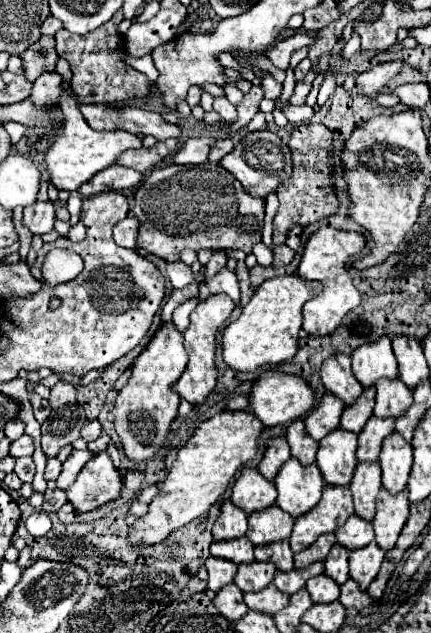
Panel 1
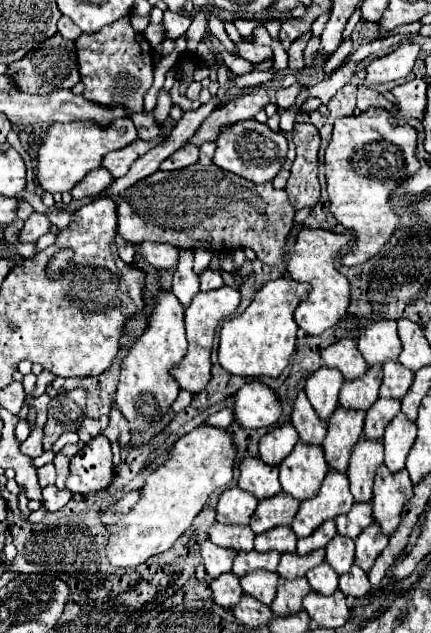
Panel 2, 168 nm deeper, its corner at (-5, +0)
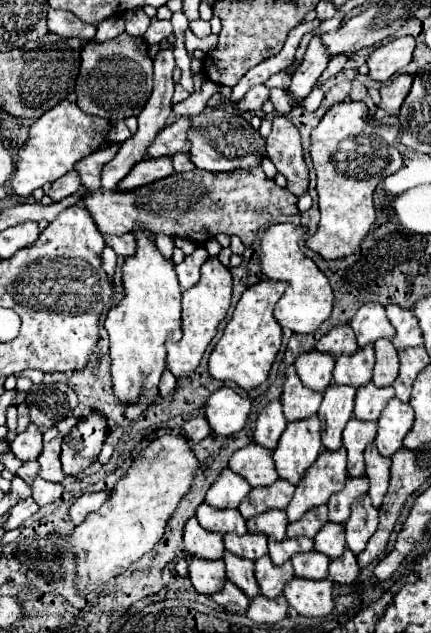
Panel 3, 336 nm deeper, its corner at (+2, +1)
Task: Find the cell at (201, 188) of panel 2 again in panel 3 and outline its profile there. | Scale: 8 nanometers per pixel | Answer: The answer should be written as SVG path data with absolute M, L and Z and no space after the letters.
M260 166L216 174L196 168L152 182L152 186L142 186L142 190L134 190L132 194L116 194L116 190L86 192L82 204L92 214L100 234L122 236L138 226L152 234L164 232L168 236L184 236L194 244L204 244L208 238L224 232L238 236L244 246L250 246L260 228L266 228L280 216L298 214L296 196L266 178Z

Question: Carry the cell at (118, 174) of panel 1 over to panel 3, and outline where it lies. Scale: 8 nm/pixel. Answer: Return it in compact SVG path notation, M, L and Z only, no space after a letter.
M72 170L72 172L68 172L64 178L52 182L52 186L50 186L50 190L46 192L46 196L50 196L54 202L60 202L60 200L76 194L78 188L80 188L80 178L78 178L78 176L74 174L74 170Z

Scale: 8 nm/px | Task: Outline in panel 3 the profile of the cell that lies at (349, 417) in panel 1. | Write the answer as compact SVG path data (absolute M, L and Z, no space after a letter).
M362 346L356 350L356 354L350 356L338 356L334 366L334 382L336 384L350 384L350 386L362 386L372 378L372 366L374 366L374 346Z

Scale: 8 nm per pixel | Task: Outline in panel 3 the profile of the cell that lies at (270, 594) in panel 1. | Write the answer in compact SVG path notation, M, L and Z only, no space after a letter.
M228 550L224 552L224 558L226 562L226 578L230 582L234 582L248 598L254 598L256 594L260 594L258 590L258 584L256 584L256 578L252 574L252 566L254 562L252 560L246 560L246 558L238 558L236 554L230 554Z

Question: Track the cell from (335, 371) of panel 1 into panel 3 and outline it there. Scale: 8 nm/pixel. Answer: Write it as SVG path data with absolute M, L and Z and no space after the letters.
M340 324L330 328L316 344L316 350L328 352L332 356L342 356L342 354L354 354L358 348L356 336L352 334L352 328L348 324Z

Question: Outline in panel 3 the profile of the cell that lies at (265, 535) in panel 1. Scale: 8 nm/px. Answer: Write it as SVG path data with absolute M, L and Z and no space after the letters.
M276 480L272 486L258 486L248 492L248 496L240 502L238 510L244 514L244 518L252 518L256 514L262 514L264 510L284 510L294 494L294 484L288 480Z

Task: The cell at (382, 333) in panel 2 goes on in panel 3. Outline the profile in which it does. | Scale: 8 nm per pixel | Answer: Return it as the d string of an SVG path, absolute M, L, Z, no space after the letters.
M378 302L364 304L350 320L350 326L356 334L358 346L376 342L376 338L388 338L388 340L394 338L394 330L386 318L384 306Z

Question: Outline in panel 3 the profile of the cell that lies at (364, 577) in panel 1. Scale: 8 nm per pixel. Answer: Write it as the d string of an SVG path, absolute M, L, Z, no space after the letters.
M364 496L352 504L350 518L346 520L346 546L354 552L360 554L364 550L366 542L374 534L378 526L378 510L372 506L370 498Z

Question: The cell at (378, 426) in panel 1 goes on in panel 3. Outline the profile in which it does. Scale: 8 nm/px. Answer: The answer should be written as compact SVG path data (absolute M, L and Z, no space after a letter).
M368 382L368 384L360 386L358 392L356 392L354 416L364 420L364 422L376 422L390 398L394 398L394 388L392 386L378 388L372 382Z

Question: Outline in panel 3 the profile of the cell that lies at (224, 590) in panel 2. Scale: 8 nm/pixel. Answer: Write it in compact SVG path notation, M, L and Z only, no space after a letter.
M190 556L188 558L188 578L200 594L210 596L216 590L220 590L220 584L226 582L224 562L222 560L204 560L204 558Z

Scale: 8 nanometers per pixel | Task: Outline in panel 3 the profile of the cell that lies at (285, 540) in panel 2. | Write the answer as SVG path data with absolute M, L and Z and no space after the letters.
M266 510L264 514L250 518L246 526L248 530L260 530L262 534L280 540L286 536L286 524L288 524L286 510Z

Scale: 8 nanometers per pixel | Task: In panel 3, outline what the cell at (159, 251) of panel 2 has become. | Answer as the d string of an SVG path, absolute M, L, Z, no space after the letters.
M124 234L124 236L108 236L106 238L106 246L110 246L118 256L128 258L132 256L136 250L136 242L134 242L134 234Z

